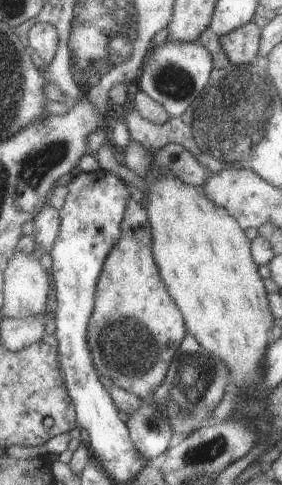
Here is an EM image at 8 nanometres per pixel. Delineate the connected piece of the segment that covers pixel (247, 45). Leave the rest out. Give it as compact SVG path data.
M250 21L238 30L225 34L220 42L232 65L251 65L258 62L262 29Z

